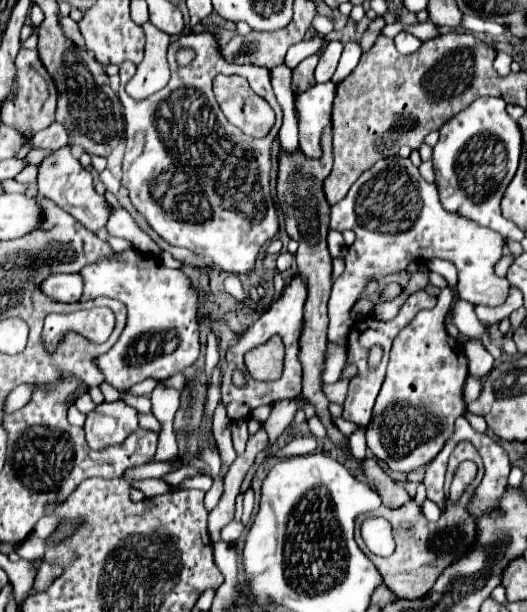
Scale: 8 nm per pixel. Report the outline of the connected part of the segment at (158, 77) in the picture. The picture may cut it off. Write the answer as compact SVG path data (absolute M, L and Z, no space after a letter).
M151 22L143 24L147 44L145 44L145 58L137 66L137 74L127 82L125 90L131 98L145 100L151 94L159 92L169 82L169 66L167 66L167 48L169 40L165 40L165 34L155 28Z

